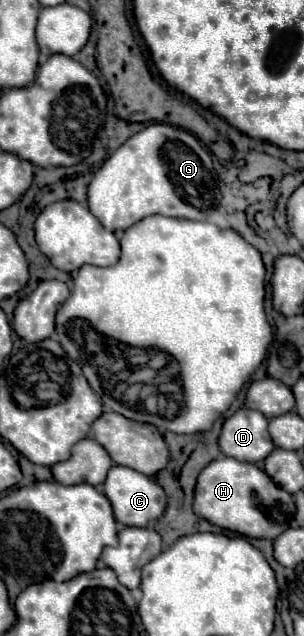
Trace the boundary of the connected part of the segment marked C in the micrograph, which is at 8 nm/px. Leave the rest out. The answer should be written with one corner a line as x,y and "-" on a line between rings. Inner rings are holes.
113,466
107,472
105,496
113,504
115,520
125,526
149,526
165,512
165,506
167,506
165,490
149,476
145,476
133,468
127,468
127,466

